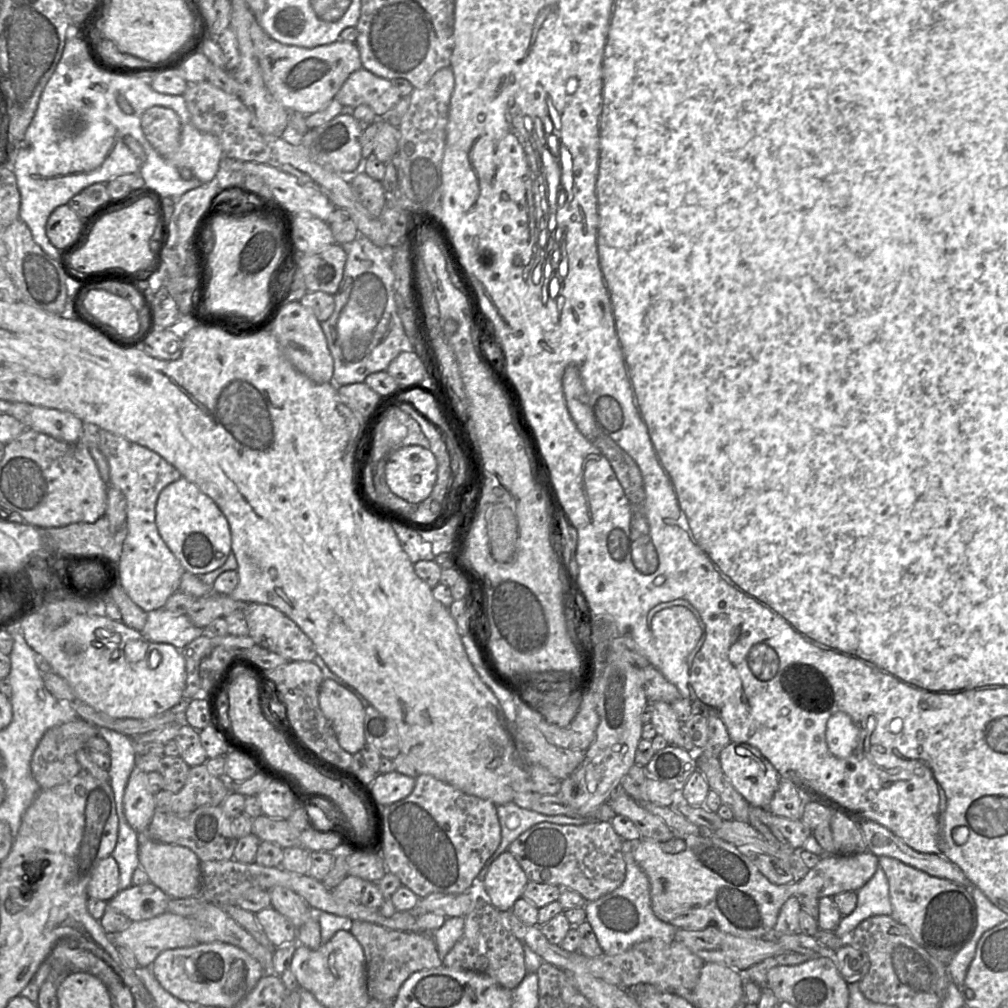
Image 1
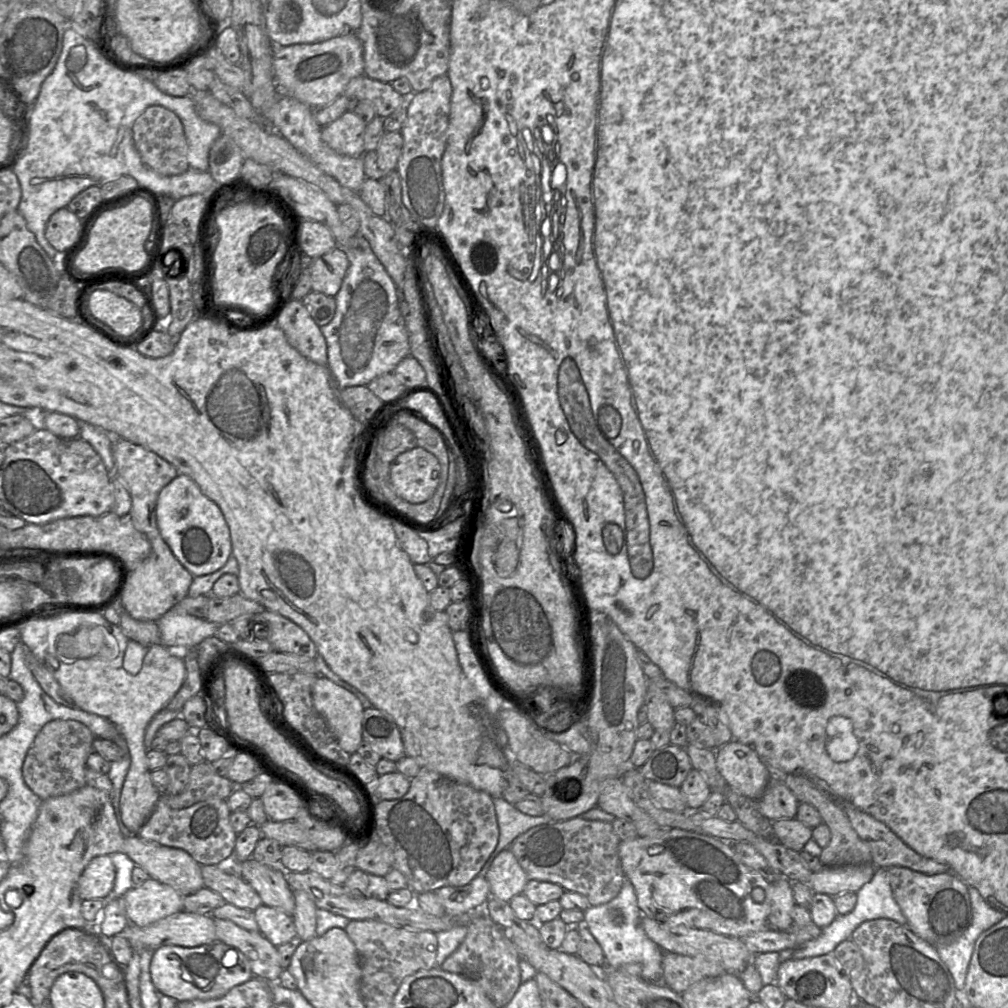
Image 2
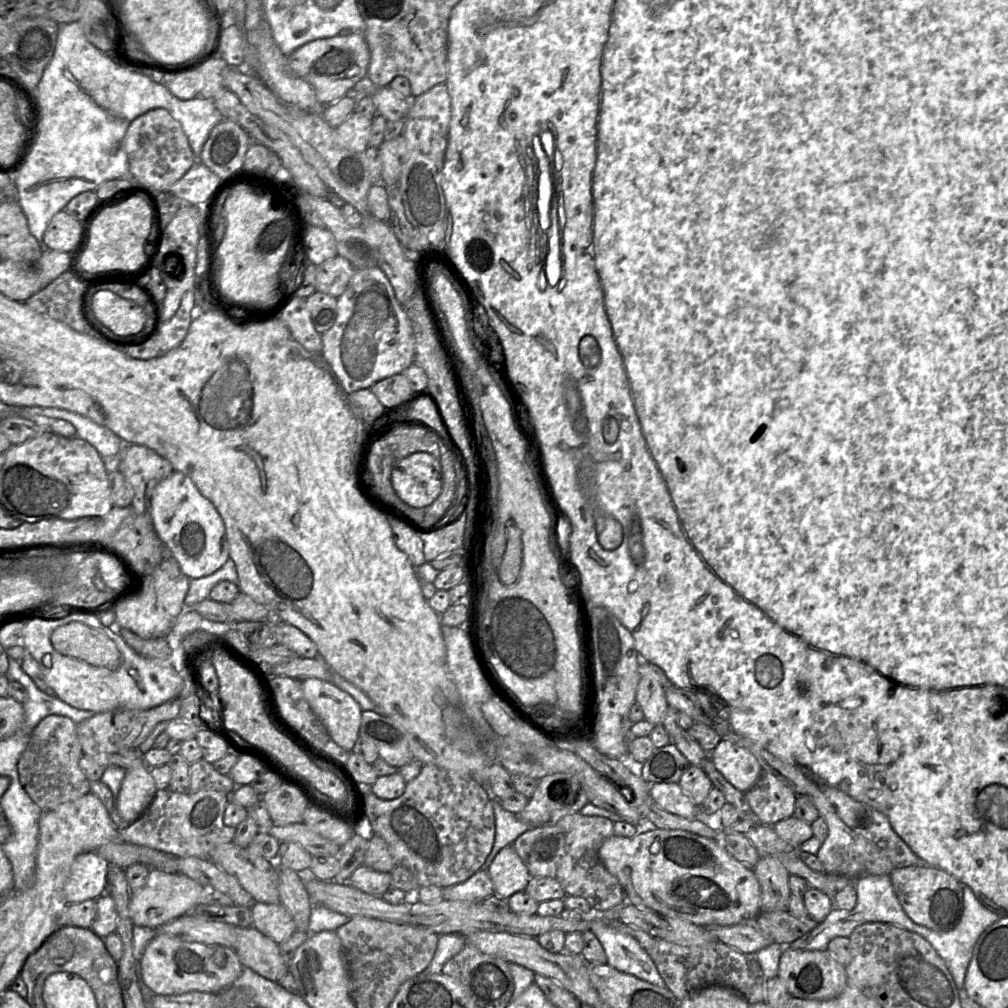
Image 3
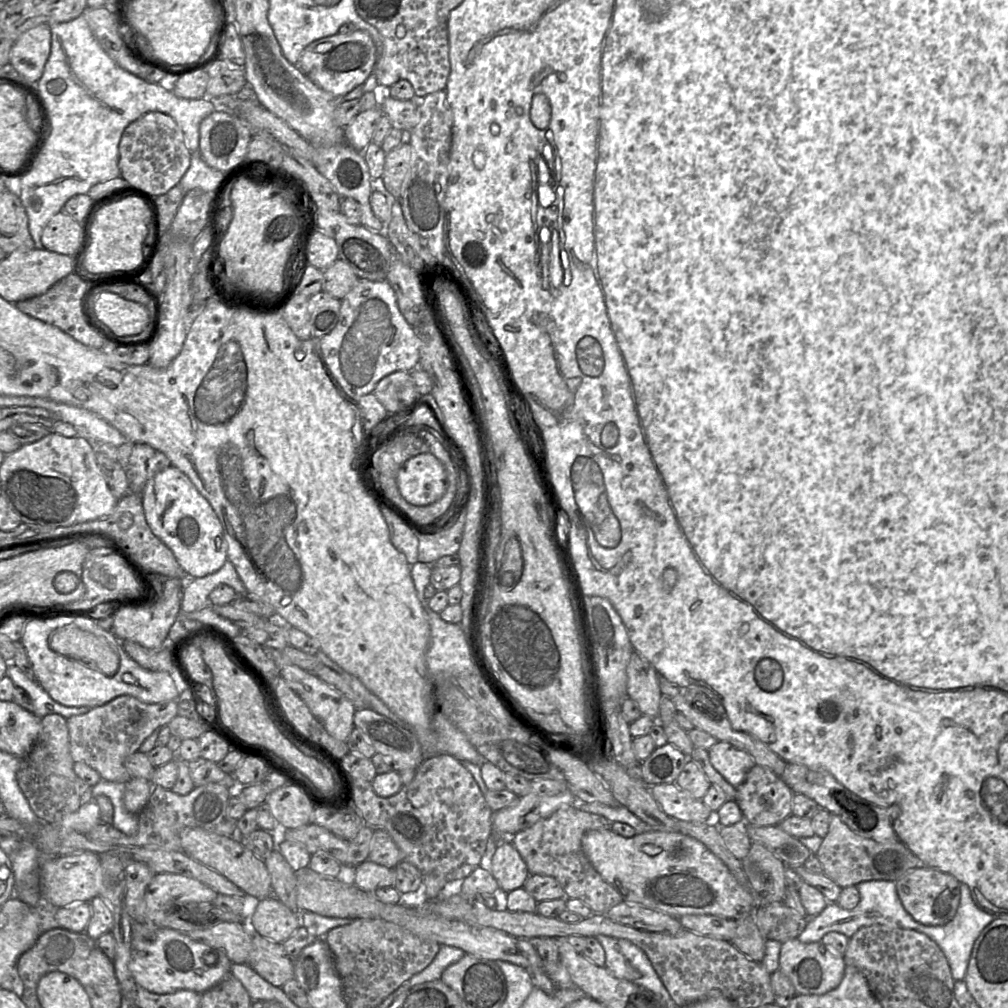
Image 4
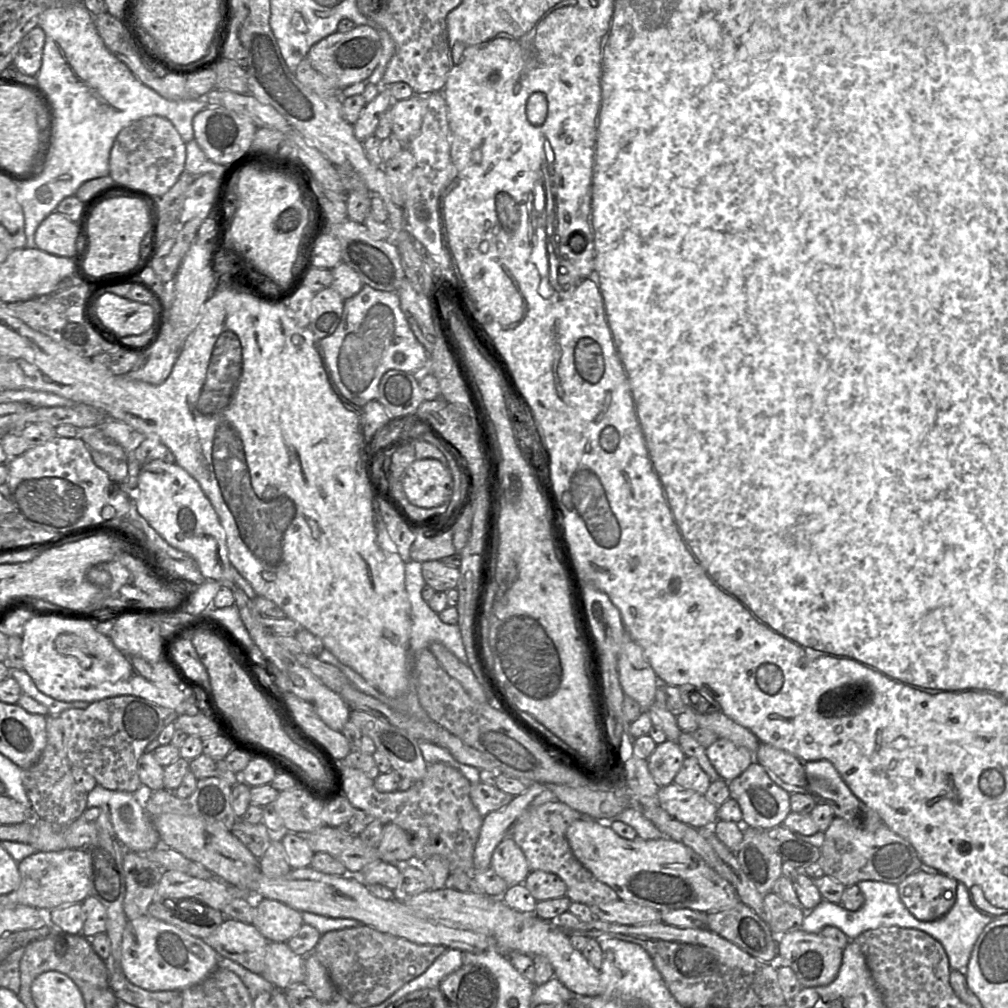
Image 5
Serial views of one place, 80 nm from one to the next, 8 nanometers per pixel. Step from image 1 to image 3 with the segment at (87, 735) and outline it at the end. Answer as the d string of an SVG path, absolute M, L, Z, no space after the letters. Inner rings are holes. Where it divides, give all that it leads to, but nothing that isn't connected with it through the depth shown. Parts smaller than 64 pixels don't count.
M49 715L34 728L18 761L18 775L21 785L42 812L91 792L91 781L79 767L82 756L77 724L69 717Z

